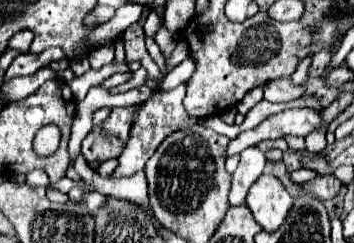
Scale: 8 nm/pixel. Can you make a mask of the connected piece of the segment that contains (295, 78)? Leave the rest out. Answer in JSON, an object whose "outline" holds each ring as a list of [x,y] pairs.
{"outline":[[[313,54],[307,55],[305,59],[302,59],[297,66],[297,70],[291,75],[292,81],[295,85],[301,85],[308,78],[308,71],[311,65]]]}

